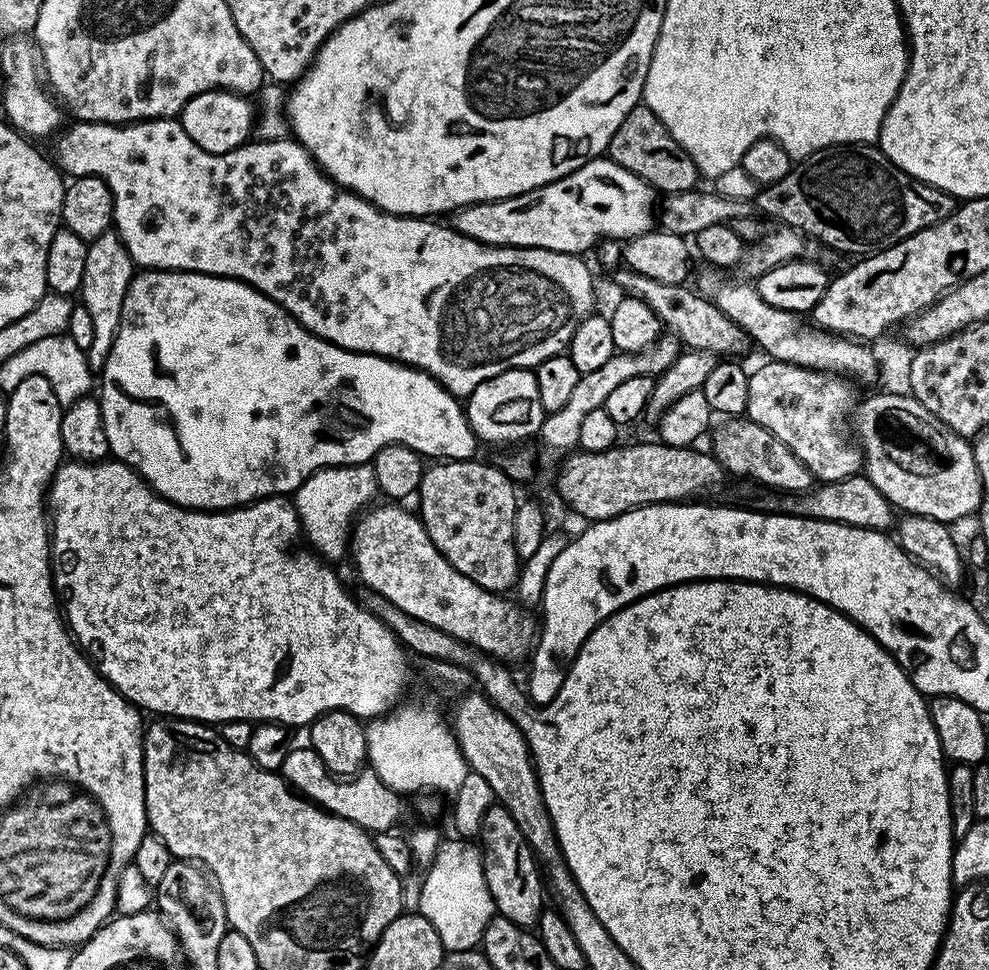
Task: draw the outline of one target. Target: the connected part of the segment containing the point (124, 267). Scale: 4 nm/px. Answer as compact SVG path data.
M109 230L90 241L86 250L86 271L82 274L82 286L78 293L79 303L86 306L90 319L94 321L94 338L86 349L88 367L93 370L103 369L108 361L114 338L122 322L122 302L126 302L126 290L134 275L134 265L130 254L119 234Z

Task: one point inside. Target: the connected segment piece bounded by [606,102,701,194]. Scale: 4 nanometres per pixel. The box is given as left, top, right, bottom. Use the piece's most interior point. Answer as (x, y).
(642, 144)

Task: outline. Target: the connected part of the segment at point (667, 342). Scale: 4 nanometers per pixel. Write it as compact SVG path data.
M664 334L646 350L617 352L610 358L610 362L606 362L606 366L598 366L598 370L583 373L578 386L574 386L574 391L570 393L570 399L566 401L566 406L562 406L562 410L545 415L544 426L538 433L538 440L541 440L552 452L571 453L578 445L578 434L582 431L582 422L585 420L586 414L590 414L590 410L604 407L606 398L610 398L612 391L616 387L622 386L622 382L626 382L626 378L660 376L680 357L681 351L680 341L671 334Z

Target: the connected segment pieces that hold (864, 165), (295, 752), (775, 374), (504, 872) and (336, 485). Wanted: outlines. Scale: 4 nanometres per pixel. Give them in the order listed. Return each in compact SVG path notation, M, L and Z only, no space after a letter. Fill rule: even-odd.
M838 144L824 148L799 161L792 172L782 178L782 182L763 185L757 192L760 192L756 196L757 213L763 214L769 221L772 219L776 220L772 222L797 228L813 241L821 240L838 252L849 252L852 258L863 258L873 252L886 250L918 234L918 230L926 230L926 226L942 222L958 207L950 193L915 180L910 174L894 166L876 144Z
M293 747L282 769L284 779L299 795L333 816L354 822L369 834L392 832L395 829L395 824L400 820L401 793L390 790L390 786L386 786L386 782L382 782L382 778L371 770L361 770L354 778L337 778L328 771L311 747L303 747Z
M767 363L748 377L747 419L770 430L798 458L801 469L817 481L829 484L857 475L862 468L862 453L840 433L840 415L854 404L849 381L794 364Z
M498 802L493 803L492 808L486 810L486 818L482 818L478 847L483 856L485 886L489 888L495 911L510 918L510 922L520 928L535 929L541 912L546 908L546 884L542 879L542 868L536 859L536 853L526 838L522 838L518 822L514 822L514 818L510 818L510 810Z
M371 463L366 464L341 464L334 468L320 468L311 476L301 488L297 488L294 493L294 503L296 513L302 525L302 531L307 543L325 561L337 562L336 560L345 559L346 553L350 548L350 529L354 521L377 499L378 489L374 470Z

